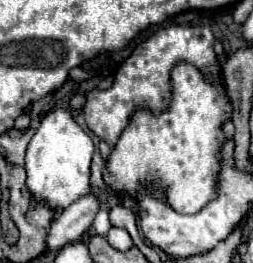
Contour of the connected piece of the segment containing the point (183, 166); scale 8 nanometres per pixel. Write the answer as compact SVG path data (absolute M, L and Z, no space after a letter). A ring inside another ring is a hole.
M178 63L172 71L172 101L166 113L162 115L150 115L148 111L138 111L128 129L122 133L118 139L116 147L112 149L110 161L106 163L106 175L104 179L108 181L110 189L124 191L126 199L136 197L136 187L142 181L148 181L150 185L162 185L168 189L168 203L178 211L178 213L198 213L208 201L216 197L216 173L220 169L218 163L218 153L224 143L224 133L222 133L222 123L232 117L232 105L230 99L224 91L224 87L210 85L210 81L192 65L188 63Z

